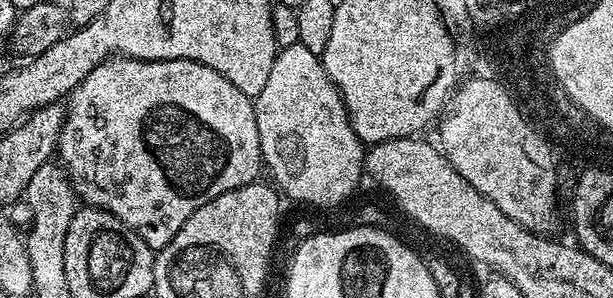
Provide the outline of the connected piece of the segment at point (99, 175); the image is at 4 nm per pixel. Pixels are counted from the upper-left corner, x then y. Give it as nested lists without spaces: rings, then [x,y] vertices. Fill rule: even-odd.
[[[109,58],[105,63],[98,64],[71,91],[69,103],[65,108],[65,119],[59,135],[57,156],[67,173],[67,179],[71,182],[72,191],[84,205],[100,208],[121,218],[121,222],[125,222],[125,226],[129,226],[135,231],[153,250],[164,248],[173,238],[173,234],[177,234],[177,230],[182,224],[197,209],[205,206],[205,202],[209,202],[229,190],[237,190],[246,184],[254,184],[260,179],[259,168],[261,172],[264,162],[261,154],[261,142],[257,134],[257,118],[252,97],[241,94],[241,90],[237,90],[237,86],[233,86],[233,82],[229,82],[229,78],[217,74],[217,70],[204,64],[198,64],[195,60]]]

